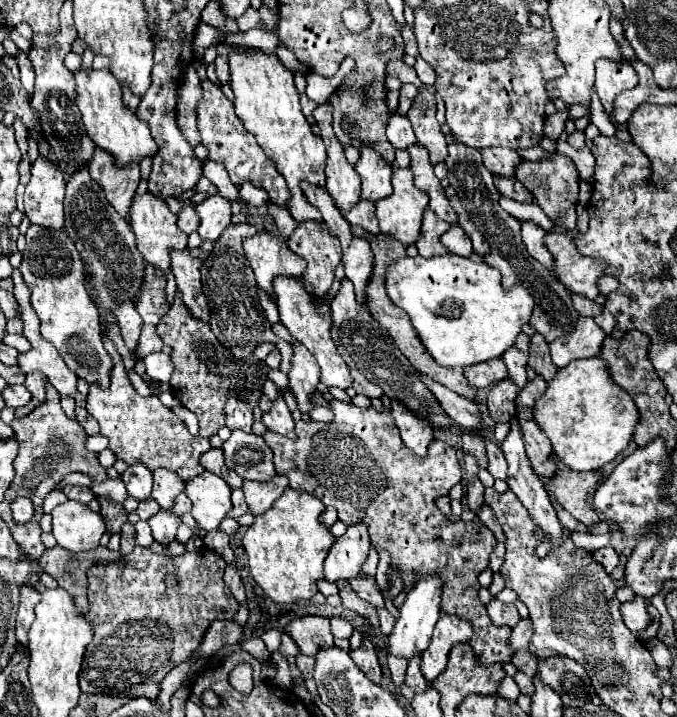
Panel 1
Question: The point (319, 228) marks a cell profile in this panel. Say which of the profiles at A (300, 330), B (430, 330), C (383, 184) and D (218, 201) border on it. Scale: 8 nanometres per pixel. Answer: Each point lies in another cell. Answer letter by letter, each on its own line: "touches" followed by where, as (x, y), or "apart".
A: touches (310, 289)
B: apart
C: apart
D: apart

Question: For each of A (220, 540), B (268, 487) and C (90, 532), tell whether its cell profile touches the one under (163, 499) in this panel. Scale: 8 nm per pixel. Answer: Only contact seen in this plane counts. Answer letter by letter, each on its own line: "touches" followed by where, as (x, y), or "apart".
A: apart
B: apart
C: apart

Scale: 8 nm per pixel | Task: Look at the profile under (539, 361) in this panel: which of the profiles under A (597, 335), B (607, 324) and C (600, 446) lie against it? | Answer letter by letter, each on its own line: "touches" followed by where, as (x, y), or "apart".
A: touches (551, 357)
B: apart
C: touches (554, 376)

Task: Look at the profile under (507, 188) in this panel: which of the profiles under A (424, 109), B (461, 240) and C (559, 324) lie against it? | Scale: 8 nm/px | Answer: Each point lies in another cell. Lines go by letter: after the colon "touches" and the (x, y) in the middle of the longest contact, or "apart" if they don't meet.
A: apart
B: apart
C: touches (495, 185)

